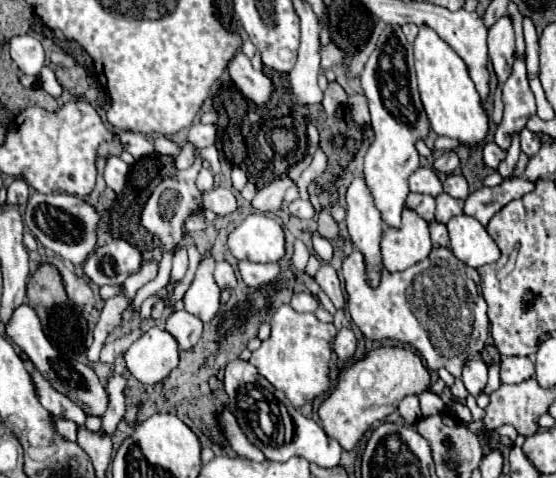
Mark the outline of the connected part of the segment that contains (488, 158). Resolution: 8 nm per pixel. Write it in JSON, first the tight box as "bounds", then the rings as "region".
{"bounds":[483,142,505,168],"region":[[[487,142],[483,144],[483,162],[487,168],[497,168],[497,164],[505,158],[505,152],[495,144],[495,142]]]}

